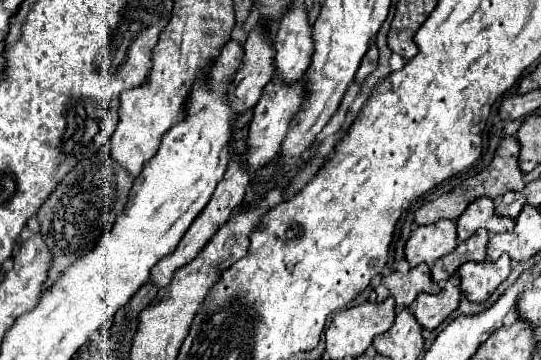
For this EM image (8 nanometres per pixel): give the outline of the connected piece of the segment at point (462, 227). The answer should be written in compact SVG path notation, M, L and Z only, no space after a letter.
M477 198L457 220L457 240L465 242L475 230L487 228L489 232L503 232L503 220L495 216L491 198Z

